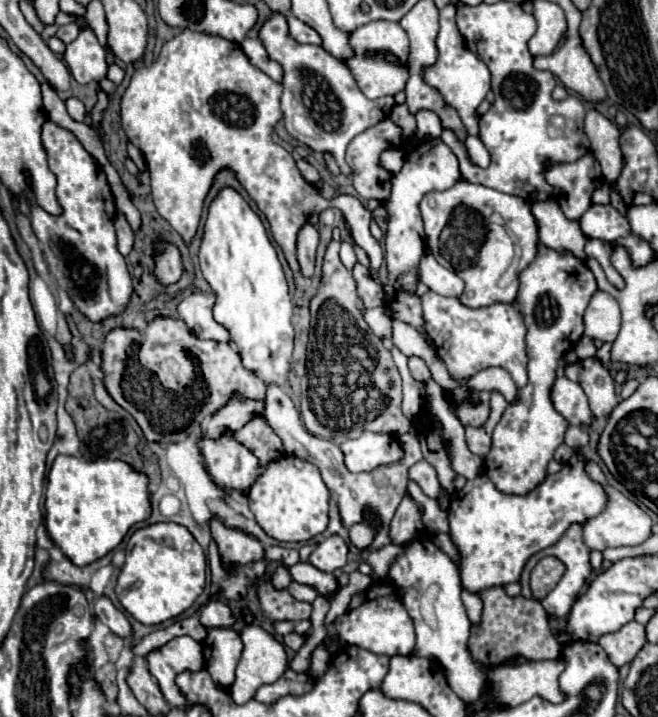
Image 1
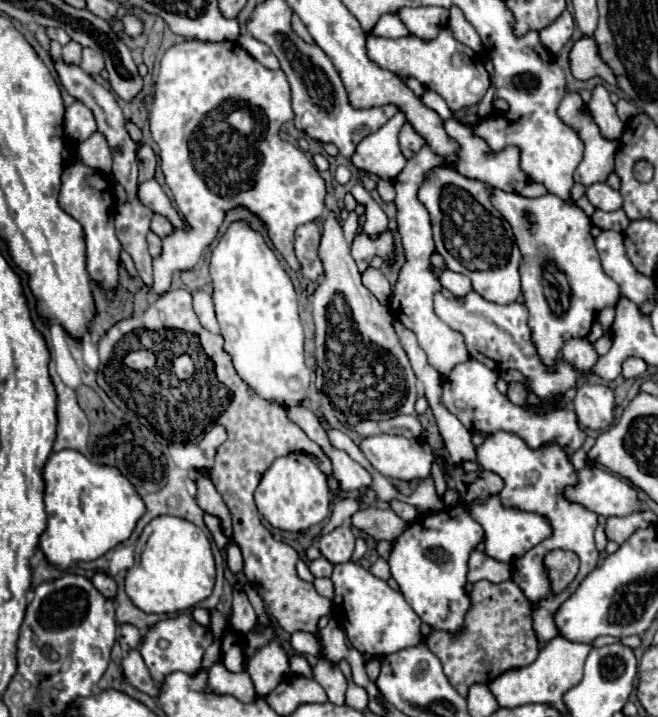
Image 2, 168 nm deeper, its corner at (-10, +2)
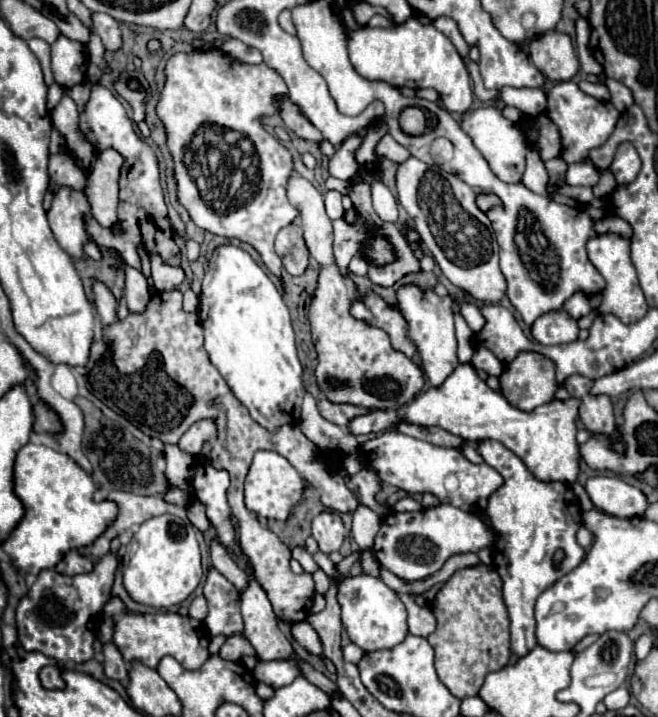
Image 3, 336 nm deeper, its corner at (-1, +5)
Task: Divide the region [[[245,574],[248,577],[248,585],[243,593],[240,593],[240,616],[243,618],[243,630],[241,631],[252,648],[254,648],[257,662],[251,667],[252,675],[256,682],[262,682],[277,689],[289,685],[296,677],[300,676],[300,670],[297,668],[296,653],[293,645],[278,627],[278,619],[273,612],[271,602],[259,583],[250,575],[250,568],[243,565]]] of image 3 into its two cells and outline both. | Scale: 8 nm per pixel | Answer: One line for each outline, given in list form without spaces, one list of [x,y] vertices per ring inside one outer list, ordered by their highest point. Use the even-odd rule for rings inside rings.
[[[243,565],[245,574],[248,577],[248,585],[243,593],[240,593],[240,616],[243,618],[243,630],[241,631],[252,648],[258,660],[263,661],[285,661],[295,659],[293,645],[288,641],[287,637],[280,631],[278,627],[278,619],[273,612],[271,602],[259,583],[250,575],[250,568]]]
[[[257,659],[251,670],[256,682],[265,683],[274,689],[289,685],[296,677],[300,676],[300,670],[297,668],[297,659],[285,661],[263,661]]]

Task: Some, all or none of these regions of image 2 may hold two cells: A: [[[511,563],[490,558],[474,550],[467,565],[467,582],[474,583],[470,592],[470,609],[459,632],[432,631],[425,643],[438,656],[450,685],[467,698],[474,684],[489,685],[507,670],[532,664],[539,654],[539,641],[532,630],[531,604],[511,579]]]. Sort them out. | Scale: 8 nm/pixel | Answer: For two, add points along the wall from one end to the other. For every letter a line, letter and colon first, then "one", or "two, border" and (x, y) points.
A: two, border (510, 579), (497, 582), (480, 579), (474, 583)

